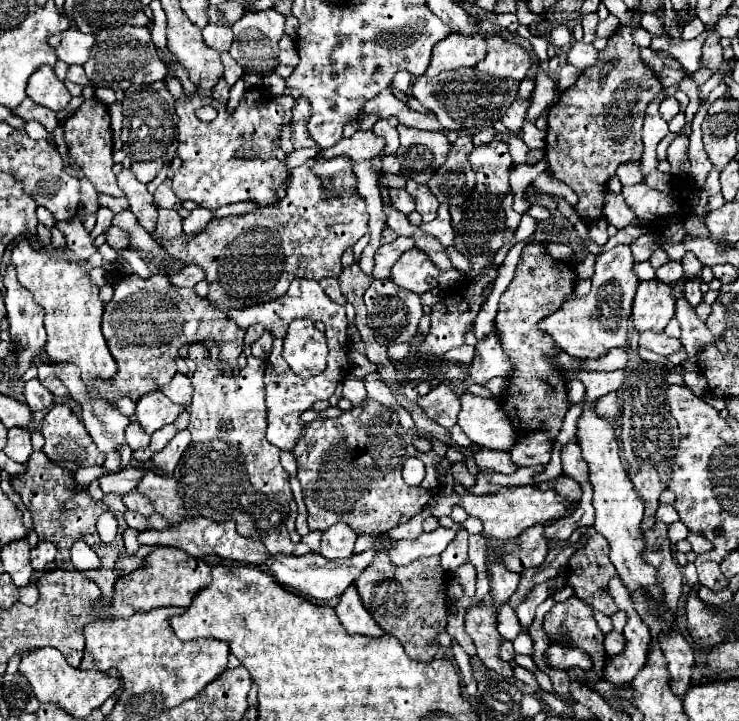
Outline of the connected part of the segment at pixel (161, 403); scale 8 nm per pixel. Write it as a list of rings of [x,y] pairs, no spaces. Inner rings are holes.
[[[151,392],[145,394],[139,402],[137,402],[137,410],[135,416],[141,424],[141,428],[147,434],[153,434],[155,430],[159,430],[165,424],[171,424],[177,420],[177,416],[185,410],[185,406],[179,406],[175,402],[171,402],[163,392]]]

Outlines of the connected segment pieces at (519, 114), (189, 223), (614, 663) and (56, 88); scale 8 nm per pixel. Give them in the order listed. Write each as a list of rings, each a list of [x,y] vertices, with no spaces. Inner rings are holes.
[[[517,98],[517,100],[509,106],[507,114],[505,114],[503,120],[501,120],[507,130],[511,130],[511,132],[519,132],[519,130],[521,130],[523,122],[525,122],[525,118],[527,118],[527,108],[529,108],[529,104],[531,104],[531,100],[519,100],[519,98]]]
[[[195,208],[195,210],[191,210],[191,214],[183,220],[183,232],[185,232],[185,236],[195,236],[195,234],[199,234],[199,230],[203,230],[203,226],[209,222],[209,220],[213,220],[215,218],[215,214],[211,212],[211,210],[207,210],[207,208]]]
[[[617,596],[615,602],[621,610],[625,610],[629,614],[627,626],[623,630],[627,644],[625,644],[623,654],[605,658],[603,678],[613,684],[625,684],[625,682],[631,682],[635,678],[635,674],[645,666],[651,634],[647,630],[647,624],[639,616],[635,616],[629,596]]]
[[[39,66],[35,70],[35,74],[31,74],[31,78],[27,82],[27,96],[35,104],[45,106],[53,112],[63,110],[71,100],[69,90],[65,88],[63,80],[59,80],[55,76],[51,66]]]

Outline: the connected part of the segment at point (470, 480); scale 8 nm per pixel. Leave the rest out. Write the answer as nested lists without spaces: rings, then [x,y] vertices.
[[[457,462],[457,464],[453,464],[453,468],[451,468],[451,472],[453,472],[453,478],[455,480],[459,480],[467,490],[475,484],[475,478],[471,476],[471,472],[469,472],[469,468],[463,464],[463,462]]]

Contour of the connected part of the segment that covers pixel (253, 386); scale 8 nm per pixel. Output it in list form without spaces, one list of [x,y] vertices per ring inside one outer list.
[[[200,342],[189,346],[189,358],[196,362],[193,372],[193,400],[191,400],[191,444],[185,450],[181,462],[175,468],[173,478],[179,482],[179,494],[185,498],[187,508],[199,510],[201,516],[211,520],[235,520],[237,532],[247,538],[259,538],[269,554],[293,554],[295,544],[289,538],[285,528],[285,520],[289,516],[289,502],[293,500],[293,492],[289,488],[289,474],[283,470],[279,462],[279,450],[265,442],[267,428],[267,406],[263,398],[263,372],[265,362],[249,356],[247,368],[241,368],[239,376],[225,376],[211,361],[207,348]]]

